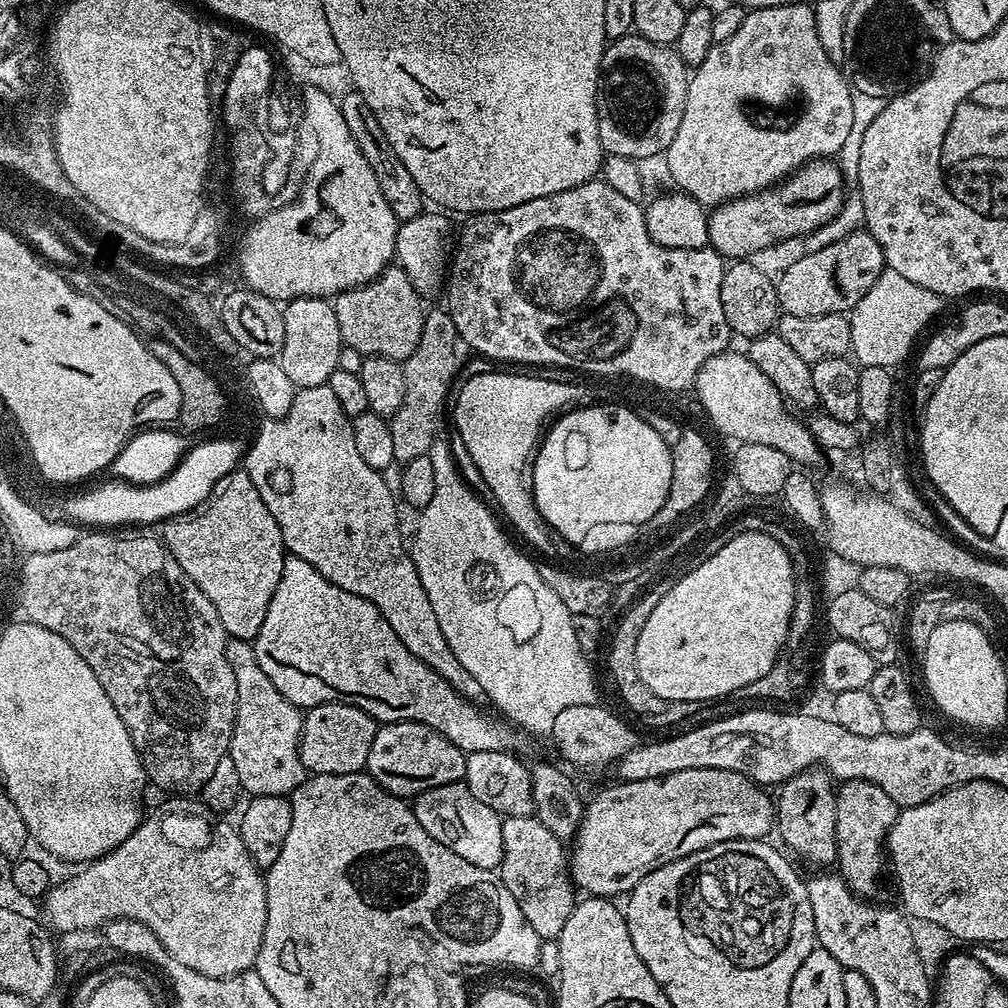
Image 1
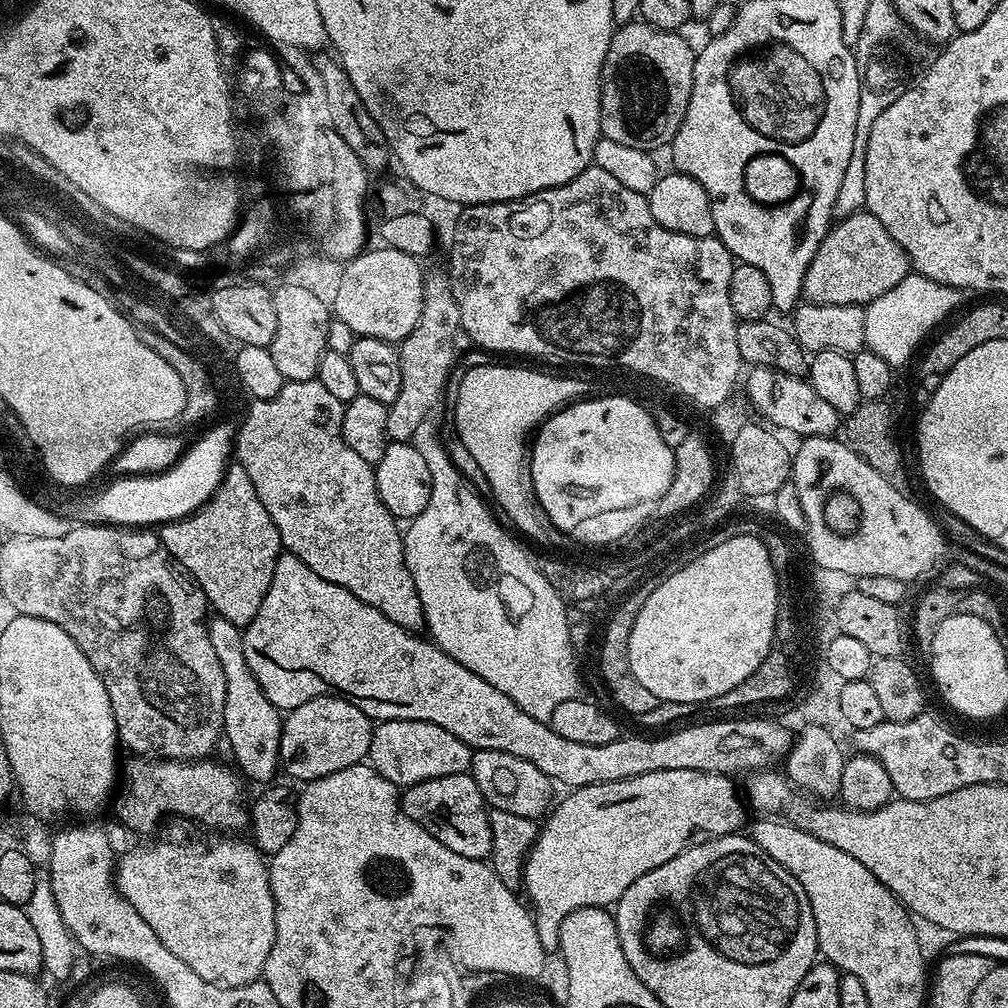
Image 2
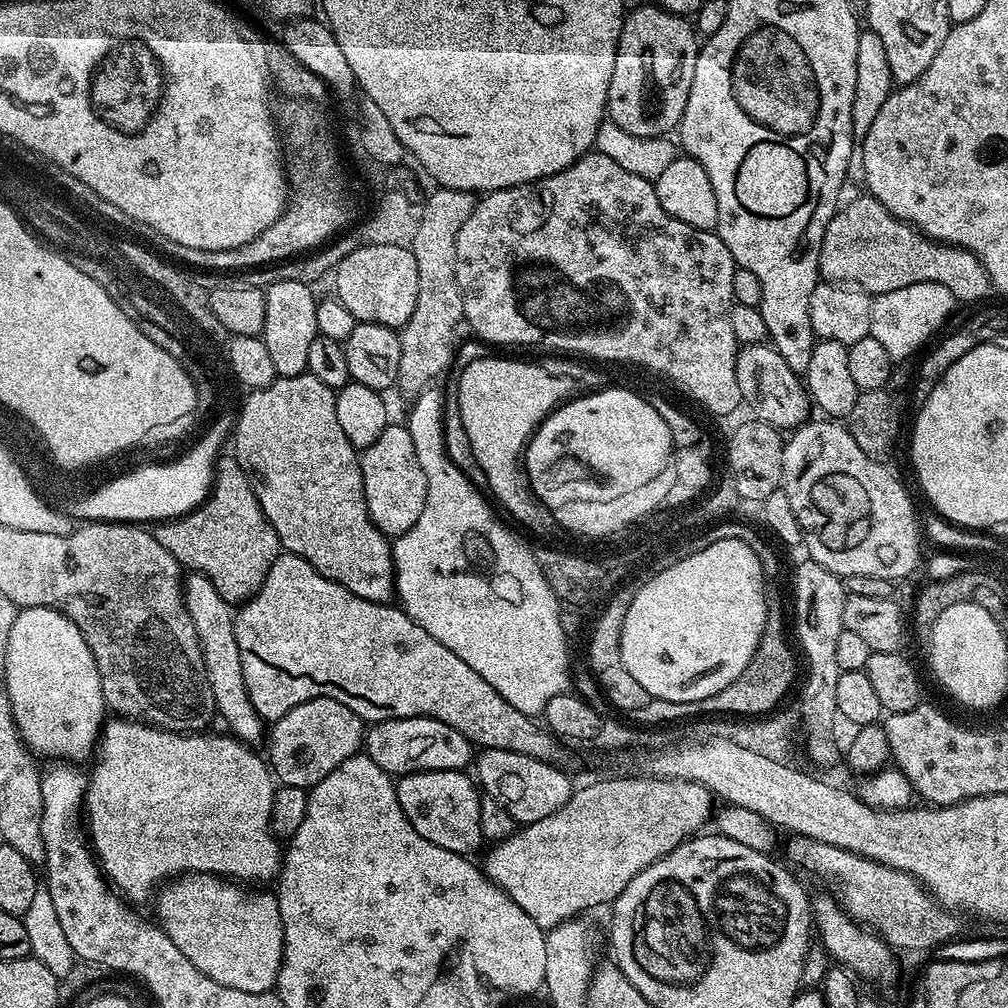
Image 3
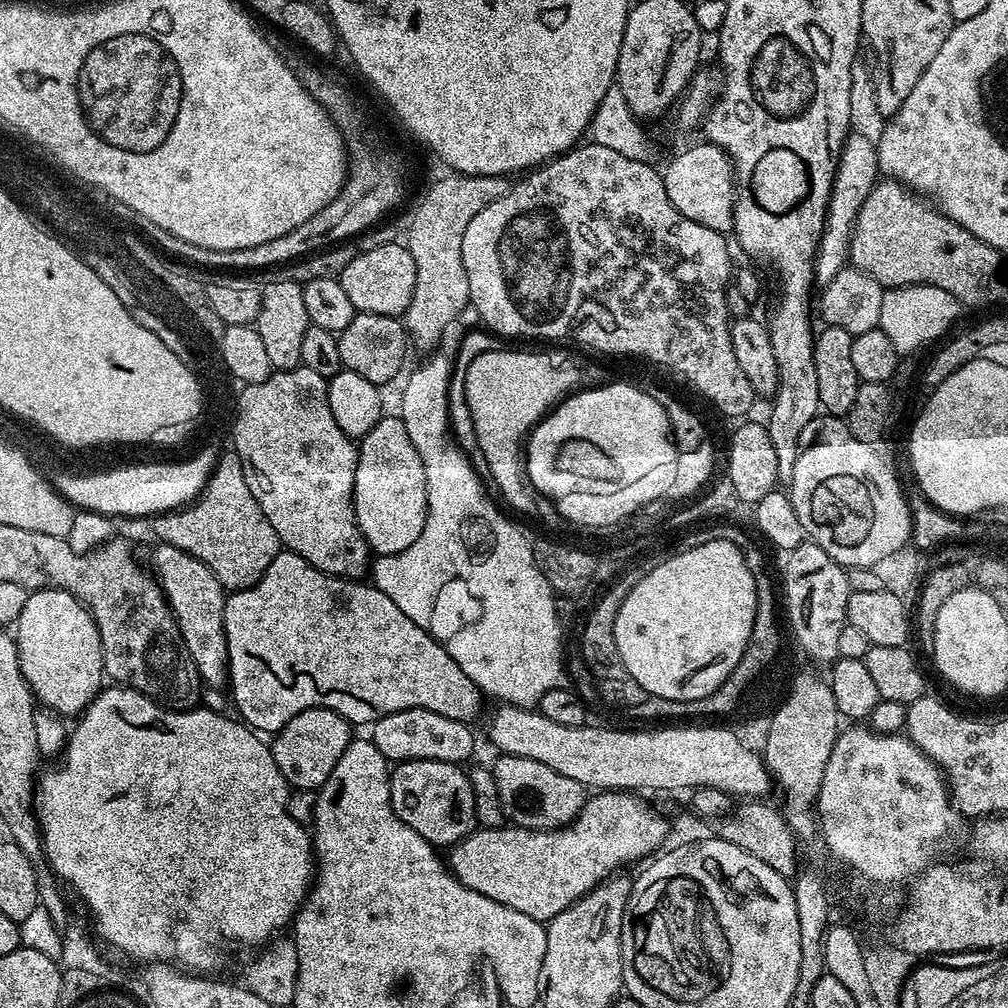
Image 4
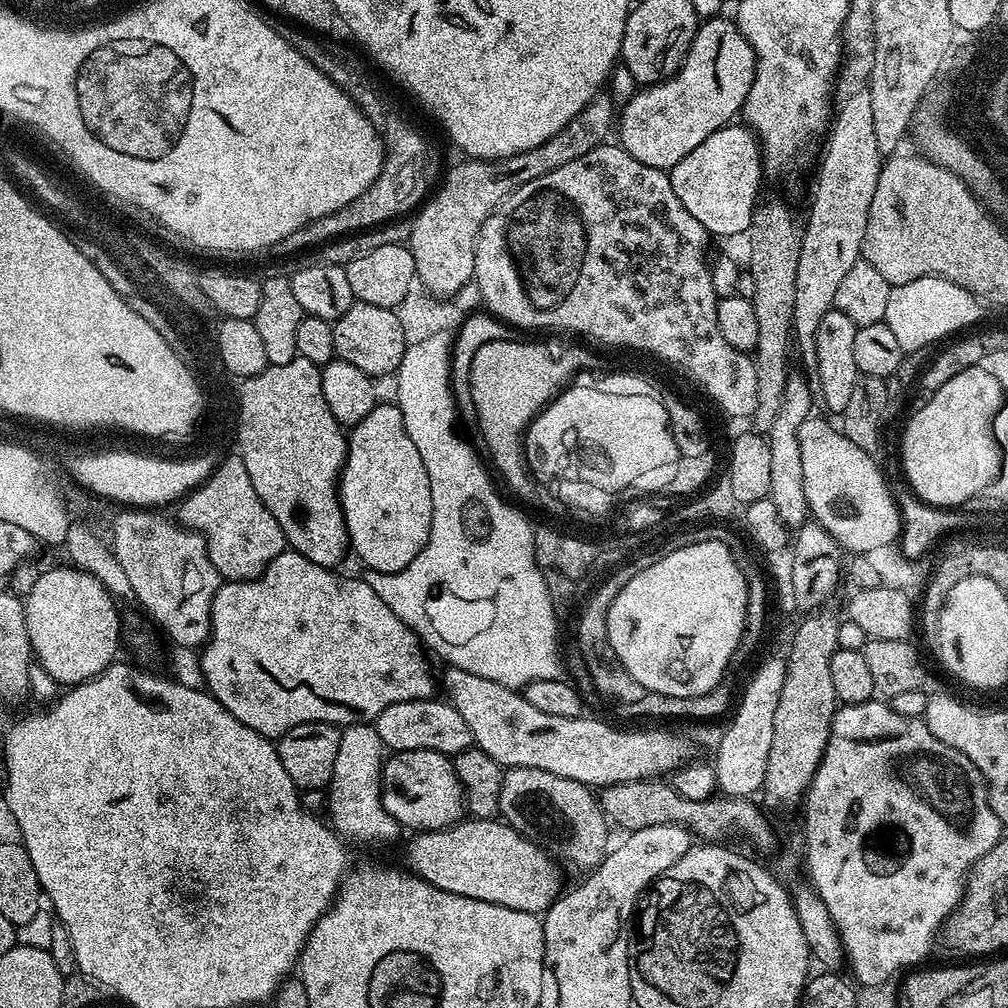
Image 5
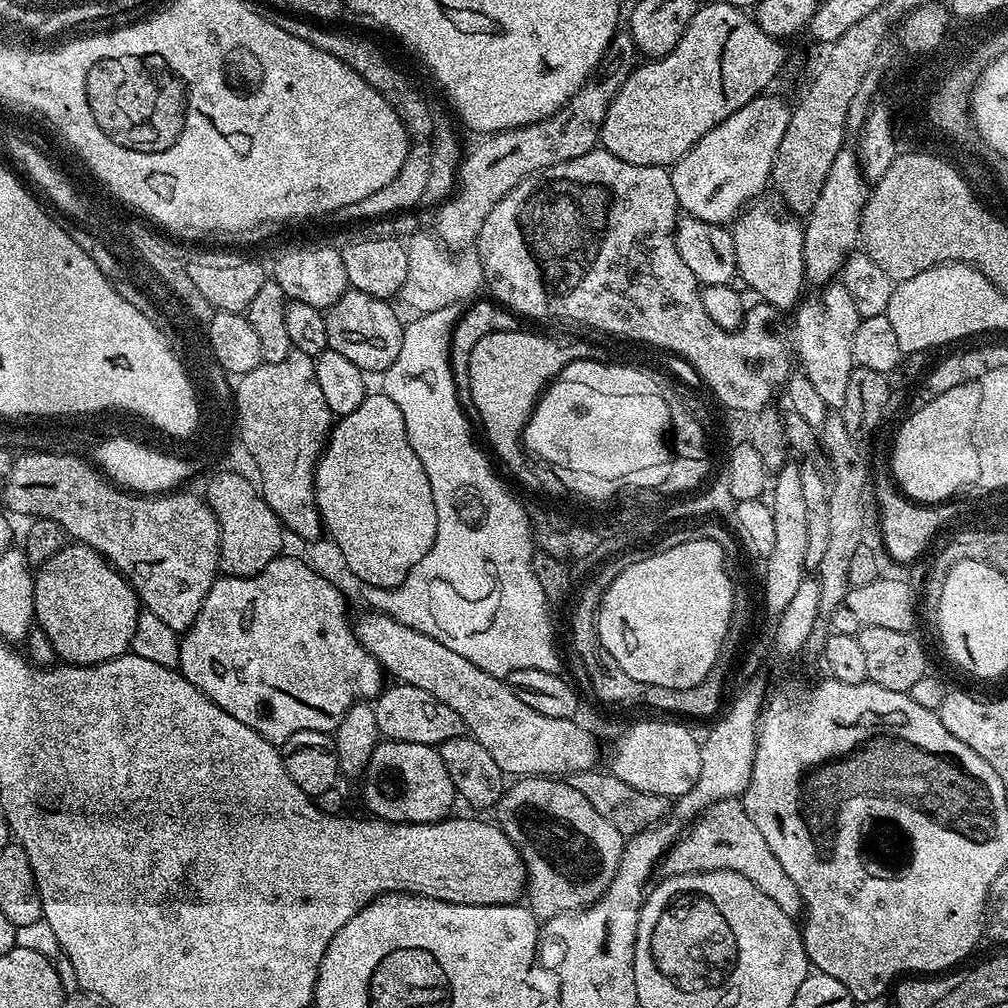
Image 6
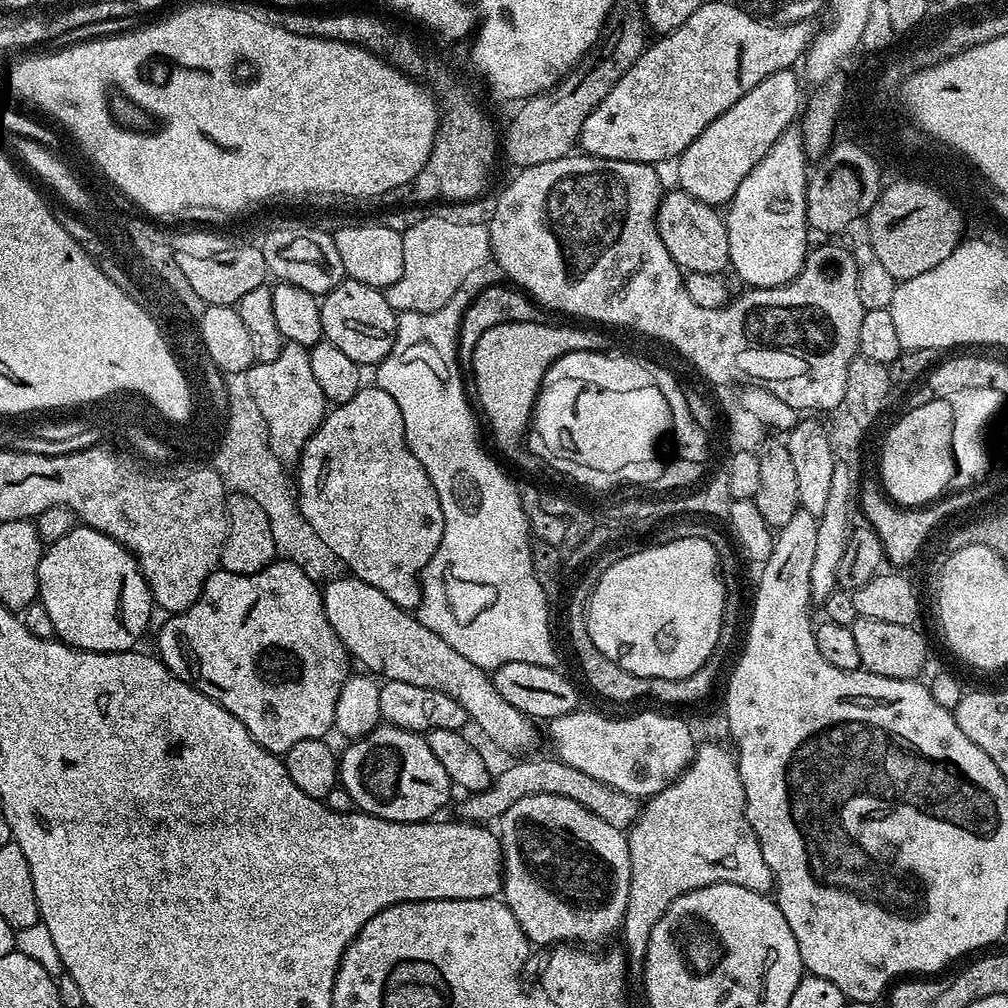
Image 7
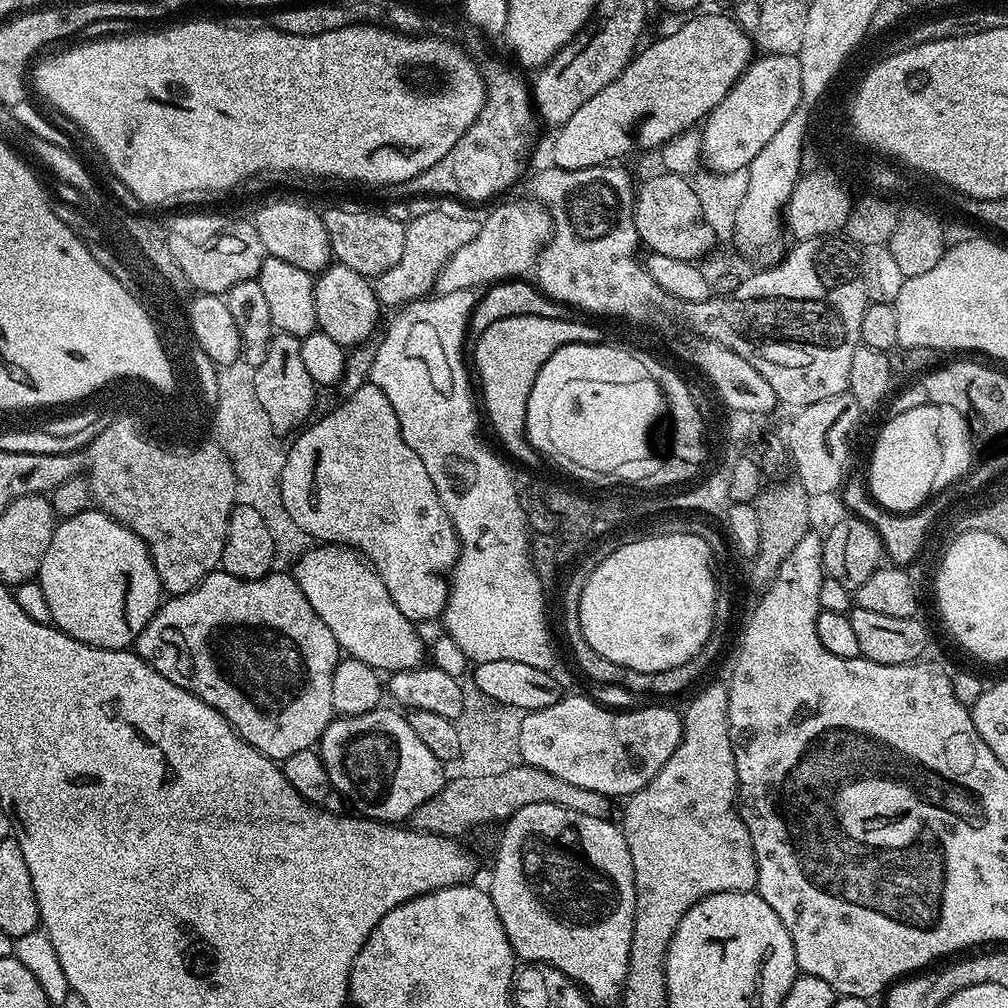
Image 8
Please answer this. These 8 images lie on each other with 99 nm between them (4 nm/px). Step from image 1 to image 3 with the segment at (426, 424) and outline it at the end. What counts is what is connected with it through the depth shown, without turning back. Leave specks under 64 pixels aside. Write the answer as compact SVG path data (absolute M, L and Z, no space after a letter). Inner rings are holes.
M437 187L435 191L423 201L419 209L420 221L410 241L414 262L418 262L418 302L414 302L414 314L410 314L398 332L402 359L398 362L396 382L399 391L404 391L408 398L419 396L451 369L458 347L456 331L460 324L462 328L464 320L464 291L456 273L456 247L458 230L462 230L466 218L470 218L478 196L453 188Z

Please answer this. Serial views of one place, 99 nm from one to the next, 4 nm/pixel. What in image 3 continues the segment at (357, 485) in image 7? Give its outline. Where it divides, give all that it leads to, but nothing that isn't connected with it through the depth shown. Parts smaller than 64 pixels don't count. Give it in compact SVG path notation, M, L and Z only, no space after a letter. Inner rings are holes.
M390 422L386 430L378 434L378 439L363 449L359 462L370 518L389 538L406 534L406 530L418 522L422 506L426 506L426 474L422 474L422 462L418 462L418 454L414 454L408 427Z

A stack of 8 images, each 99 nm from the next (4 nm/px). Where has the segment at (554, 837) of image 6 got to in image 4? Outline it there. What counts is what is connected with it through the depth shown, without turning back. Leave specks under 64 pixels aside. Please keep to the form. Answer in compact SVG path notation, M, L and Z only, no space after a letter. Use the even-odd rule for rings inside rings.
M525 756L495 757L496 764L491 765L494 778L498 782L498 798L502 798L504 815L517 828L565 828L582 810L586 799L586 789L574 778L550 770L546 762L534 762L534 758Z

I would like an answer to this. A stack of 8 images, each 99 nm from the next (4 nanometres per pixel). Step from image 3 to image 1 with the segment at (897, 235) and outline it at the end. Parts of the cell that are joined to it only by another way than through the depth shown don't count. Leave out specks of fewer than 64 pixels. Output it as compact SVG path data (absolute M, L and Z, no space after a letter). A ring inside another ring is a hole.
M859 230L849 234L841 240L836 240L832 245L823 246L822 250L813 253L804 252L785 270L779 277L775 277L776 297L780 303L780 311L785 316L798 318L814 318L822 314L848 314L853 306L862 302L862 294L878 282L878 278L886 270L882 246L867 230Z

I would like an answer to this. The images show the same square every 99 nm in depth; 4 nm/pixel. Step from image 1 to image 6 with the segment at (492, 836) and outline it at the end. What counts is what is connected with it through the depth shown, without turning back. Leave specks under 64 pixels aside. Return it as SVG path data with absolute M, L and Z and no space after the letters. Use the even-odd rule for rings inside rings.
M381 739L374 754L370 754L363 780L364 800L372 811L369 813L394 824L433 824L447 820L453 811L452 803L458 800L454 782L446 774L446 762L442 762L439 751L430 744Z

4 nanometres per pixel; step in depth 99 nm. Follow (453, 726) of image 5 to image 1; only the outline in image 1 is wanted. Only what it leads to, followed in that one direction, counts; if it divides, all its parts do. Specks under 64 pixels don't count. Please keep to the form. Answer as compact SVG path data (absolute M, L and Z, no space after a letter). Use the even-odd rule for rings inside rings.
M418 722L381 723L370 745L370 758L366 769L387 792L401 798L415 798L434 786L459 784L466 774L467 755L454 742L442 738L434 730Z

